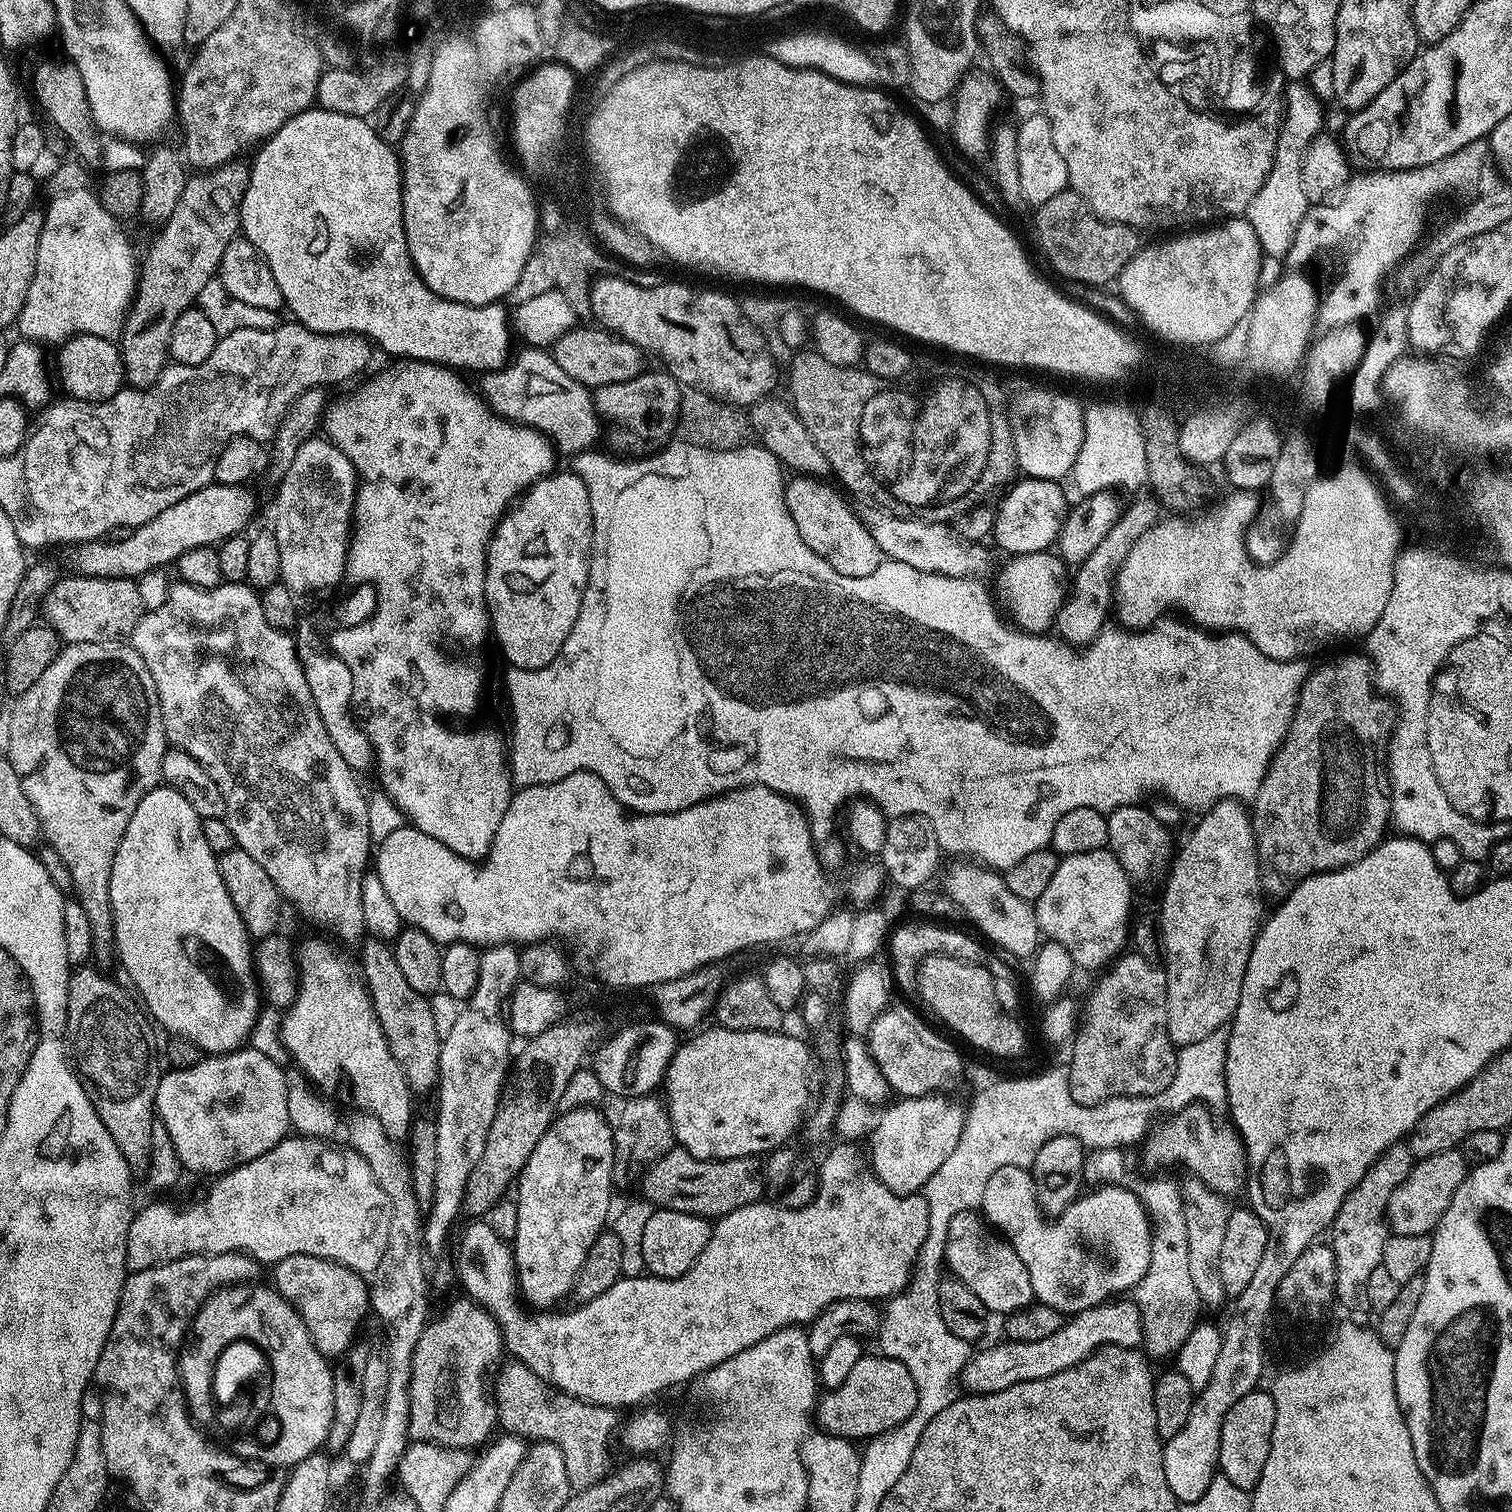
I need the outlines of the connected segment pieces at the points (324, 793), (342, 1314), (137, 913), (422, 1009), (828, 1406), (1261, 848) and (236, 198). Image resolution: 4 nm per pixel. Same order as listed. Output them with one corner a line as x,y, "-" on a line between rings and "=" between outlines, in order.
176,582
168,592
168,597
156,609
145,611
140,617
138,626
134,628
130,643
136,653
146,662
146,670
150,670
150,678
154,678
154,686
158,690
158,702
162,710
164,733
168,736
169,745
182,749
190,754
214,778
222,798
226,802
226,819
236,839
236,847
246,850
266,874
278,886
281,897
285,901
293,900
306,915
337,932
335,939
359,941
365,935
362,918
362,878
370,868
370,849
372,844
372,816
368,813
368,800
360,789
357,773
338,754
338,746
330,740
326,726
314,706
314,698
310,694
310,686
306,682
304,667
300,664
300,655
296,652
296,641
283,628
270,626
266,622
266,614
262,610
262,602
257,589
247,583
229,584
221,582
217,588
199,588
193,584
=
290,1254
279,1260
271,1272
271,1283
300,1315
317,1350
325,1358
343,1356
357,1339
356,1331
364,1315
369,1315
369,1281
345,1264
310,1254
=
158,786
154,790
150,790
142,798
142,802
138,802
138,806
130,818
130,826
126,826
126,834
122,834
118,854
114,854
114,866
110,874
112,929
116,935
114,952
118,960
120,956
120,964
124,967
125,974
132,979
132,984
136,987
137,992
135,992
135,995
142,1001
147,1015
159,1027
161,1024
166,1030
165,1033
181,1036
190,1042
194,1042
200,1047
201,1053
223,1054
225,1052
235,1052
247,1041
244,1039
251,1034
252,1027
256,1024
256,1015
260,1012
262,993
258,987
254,971
253,941
249,937
248,930
242,922
234,902
230,900
230,894
226,890
226,882
222,882
217,853
212,852
210,846
206,846
206,838
200,829
200,821
201,818
194,810
194,806
190,806
190,802
186,802
186,798
182,798
182,794
178,794
178,790
167,786
=
368,938
359,945
358,967
364,977
365,985
372,995
372,1005
384,1031
386,1042
408,1080
413,1093
428,1092
437,1087
440,1079
440,1041
442,1028
436,1025
432,1013
432,1000
423,996
406,977
402,975
396,961
393,945
386,940
=
861,1355
860,1360
854,1362
854,1370
850,1370
846,1382
819,1397
814,1416
821,1429
847,1438
871,1438
896,1428
915,1414
919,1394
907,1366
892,1357
875,1355
=
1360,654
1360,656
1340,656
1337,660
1332,660
1329,664
1324,664
1321,668
1313,667
1308,673
1308,677
1304,679
1304,684
1299,688
1299,699
1296,701
1296,712
1292,715
1292,725
1288,728
1288,732
1284,736
1284,741
1280,743
1280,749
1272,755
1272,760
1268,764
1268,769
1264,775
1264,780
1260,784
1259,790
1257,790
1254,797
1254,805
1251,809
1252,827
1256,830
1256,849
1258,850
1258,858
1260,859
1260,886
1265,897
1272,898
1283,898
1288,893
1293,892
1303,880
1307,880
1310,876
1319,876
1321,872
1335,872
1337,868
1349,868
1351,864
1356,864
1363,856
1368,855
1381,840
1385,839
1386,832
1384,827
1387,829
1390,824
1390,813
1392,811
1392,798
1390,795
1390,777
1386,771
1386,757
1388,755
1388,741
1392,739
1392,729
1396,727
1398,723
1398,712
1394,707
1391,700
1387,696
1381,694
1375,683
1374,683
1374,665
1371,660
1368,659
1367,655
=
233,162
223,164
220,168
204,170
197,178
189,179
182,190
182,198
178,198
178,206
174,206
174,214
159,229
156,241
142,256
136,281
136,295
133,296
128,315
124,317
124,329
120,331
119,345
124,363
124,379
131,387
147,390
152,383
163,374
169,363
168,347
170,334
174,330
174,322
178,322
178,314
193,307
202,294
202,286
210,282
220,271
220,263
224,251
230,241
237,239
240,227
240,203
248,185
247,163

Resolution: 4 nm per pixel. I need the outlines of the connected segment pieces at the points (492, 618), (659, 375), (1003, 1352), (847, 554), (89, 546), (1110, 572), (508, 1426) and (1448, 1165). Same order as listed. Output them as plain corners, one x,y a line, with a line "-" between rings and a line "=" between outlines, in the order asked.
571,470
557,471
533,484
505,512
488,543
486,562
486,602
490,632
500,643
513,668
545,668
562,650
580,613
584,589
590,575
592,550
592,507
588,487
=
645,370
639,376
630,378
626,382
607,384
595,389
597,413
607,423
609,420
610,423
617,424
617,428
608,436
609,442
612,443
613,453
631,454
639,458
663,449
673,439
672,431
675,430
676,419
680,416
682,385
671,372
660,371
=
1116,1298
1096,1308
1086,1308
1065,1319
1064,1324
1037,1340
1010,1340
992,1344
972,1354
963,1370
962,1380
971,1393
997,1392
1024,1382
1046,1378
1079,1364
1085,1356
1105,1344
1118,1344
1122,1348
1136,1348
1144,1340
1143,1318
1139,1306
1131,1299
=
793,475
784,489
788,513
798,526
798,534
802,534
806,546
810,546
814,554
830,562
830,566
834,566
838,574
846,574
846,578
866,578
866,574
874,574
874,570
878,570
886,557
865,524
865,517
856,513
848,505
847,498
826,481
815,475
=
207,484
205,488
199,488
194,494
182,498
182,502
174,502
162,514
158,514
150,522
131,529
125,540
112,540
116,538
101,538
98,540
86,540
75,545
72,560
76,563
75,571
81,576
126,576
129,578
141,578
151,568
160,568
163,564
175,565
182,554
186,554
195,548
210,548
218,546
228,536
239,536
245,531
248,519
256,512
256,496
251,492
251,487
238,484
=
1132,516
1129,520
1128,517
1121,519
1120,523
1112,527
1110,534
1106,534
1106,538
1098,542
1098,550
1094,550
1094,554
1090,554
1090,558
1086,558
1084,563
1075,569
1076,577
1072,580
1072,592
1070,588
1070,595
1065,599
1054,621
1055,635
1063,643
1069,646
1077,646
1076,644
1088,646
1103,633
1106,627
1104,619
1107,618
1108,612
1110,616
1114,608
1116,574
1124,565
1130,545
1149,526
1149,521
1144,521
1140,516
=
505,1363
499,1369
500,1389
494,1392
498,1420
503,1431
521,1438
533,1436
531,1439
536,1442
550,1440
562,1449
573,1493
586,1490
594,1486
597,1480
603,1480
609,1471
608,1443
611,1440
613,1443
618,1432
617,1409
605,1404
590,1404
587,1400
579,1400
577,1396
568,1396
534,1374
527,1365
511,1363
=
1456,1148
1419,1159
1409,1169
1403,1183
1396,1186
1385,1204
1389,1229
1397,1236
1422,1236
1431,1233
1448,1209
1461,1181
1467,1176
1468,1165
1466,1166
1465,1161
1467,1162
1465,1155

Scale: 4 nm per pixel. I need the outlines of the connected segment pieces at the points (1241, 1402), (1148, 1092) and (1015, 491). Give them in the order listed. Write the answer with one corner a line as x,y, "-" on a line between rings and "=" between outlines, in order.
1271,1391
1244,1392
1237,1395
1221,1424
1219,1475
1225,1476
1234,1486
1251,1490
1255,1488
1266,1466
1268,1451
1272,1445
1272,1431
1276,1407
=
1138,954
1131,955
1121,955
1103,973
1105,976
1097,982
1096,989
1088,1000
1088,1013
1085,1016
1083,1013
1082,1023
1074,1040
1076,1049
1072,1052
1072,1065
1067,1065
1066,1068
1070,1094
1074,1102
1079,1104
1100,1104
1115,1096
1152,1096
1163,1088
1167,1089
1176,1076
1178,1048
1170,1038
1166,1022
1168,973
1159,963
=
1020,478
998,507
996,524
992,527
991,539
1009,557
1025,556
1035,552
1047,552
1060,539
1060,531
1070,511
1068,496
1054,480

